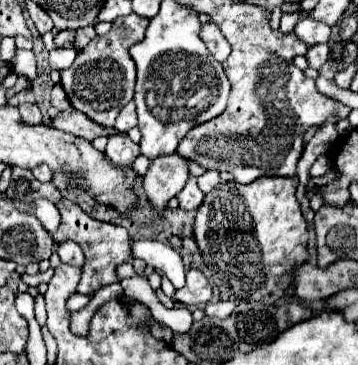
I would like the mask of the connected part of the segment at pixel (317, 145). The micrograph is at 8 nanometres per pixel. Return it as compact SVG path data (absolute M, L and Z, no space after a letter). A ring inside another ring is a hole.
M331 117L327 119L319 129L317 133L313 135L313 139L307 143L305 151L303 151L303 159L299 161L299 189L297 189L297 201L303 209L303 215L307 219L307 223L311 225L313 223L313 215L315 211L311 209L309 205L309 199L307 199L307 181L311 179L309 171L311 171L311 165L315 163L315 159L319 155L323 155L329 147L333 147L333 143L339 139L339 133L337 133L337 119Z

